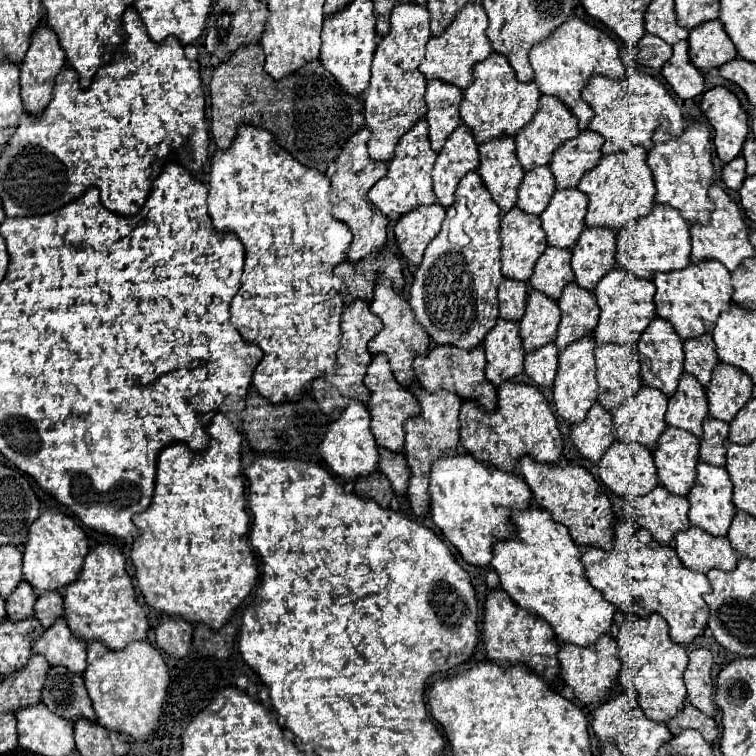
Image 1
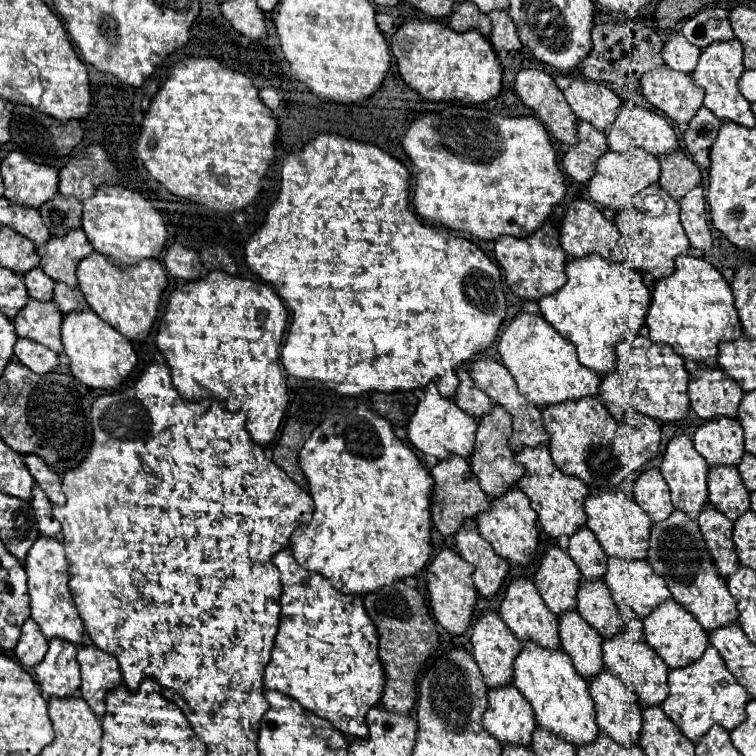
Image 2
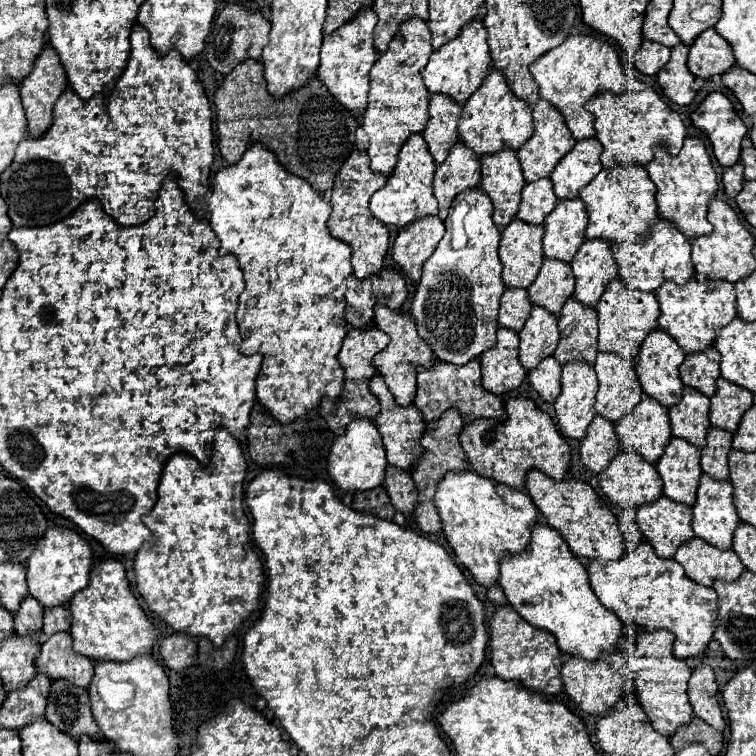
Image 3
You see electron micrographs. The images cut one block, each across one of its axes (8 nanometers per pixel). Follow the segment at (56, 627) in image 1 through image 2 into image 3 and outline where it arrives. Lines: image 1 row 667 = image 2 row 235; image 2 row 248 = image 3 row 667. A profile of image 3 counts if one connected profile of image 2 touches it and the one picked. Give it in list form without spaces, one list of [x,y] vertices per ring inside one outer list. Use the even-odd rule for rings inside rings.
[[[58,632],[42,644],[38,672],[46,674],[50,680],[68,680],[74,686],[88,688],[94,676],[94,664],[72,650],[72,638],[68,632]]]

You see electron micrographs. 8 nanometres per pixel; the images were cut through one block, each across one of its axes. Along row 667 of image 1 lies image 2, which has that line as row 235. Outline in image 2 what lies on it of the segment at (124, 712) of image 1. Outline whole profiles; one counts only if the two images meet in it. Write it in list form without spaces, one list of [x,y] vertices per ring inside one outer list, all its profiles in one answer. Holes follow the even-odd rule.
[[[102,184],[96,194],[84,200],[82,230],[96,252],[104,252],[118,264],[136,264],[142,258],[158,258],[166,242],[166,224],[158,210],[152,208],[140,192],[124,186]]]

